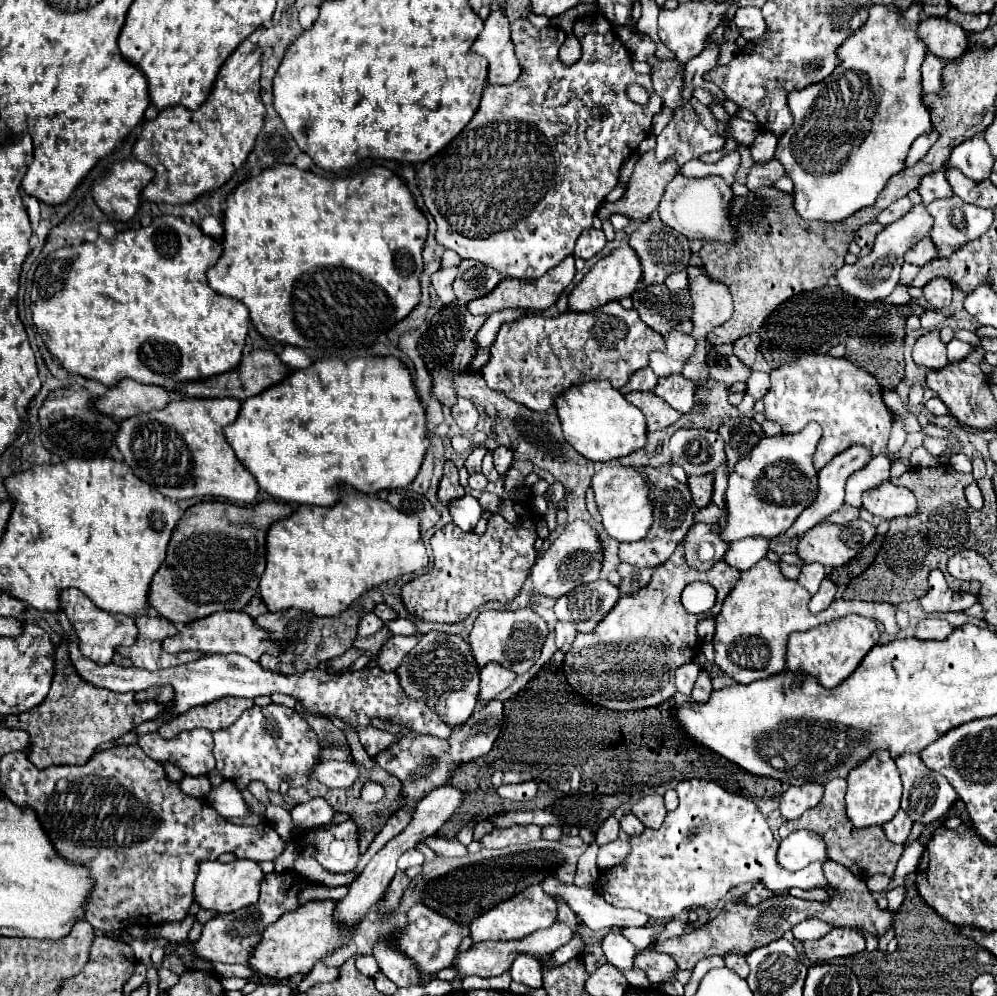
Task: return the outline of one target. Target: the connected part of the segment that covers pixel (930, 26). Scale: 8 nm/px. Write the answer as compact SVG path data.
M925 18L917 30L919 38L927 44L927 50L943 60L955 60L967 50L967 36L959 24L951 24L947 18Z

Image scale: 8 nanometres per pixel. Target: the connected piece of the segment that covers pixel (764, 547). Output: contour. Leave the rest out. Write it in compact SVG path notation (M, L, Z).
M751 536L751 538L743 538L731 544L729 552L725 554L727 564L731 564L733 568L739 570L749 570L753 568L759 560L763 560L769 552L771 540L763 538L763 536Z

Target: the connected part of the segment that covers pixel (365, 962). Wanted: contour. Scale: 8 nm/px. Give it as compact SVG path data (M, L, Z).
M363 956L363 958L357 958L355 966L357 966L357 970L359 970L359 972L363 972L364 975L369 977L374 977L375 972L379 970L379 966L375 964L375 960L371 960L371 956Z

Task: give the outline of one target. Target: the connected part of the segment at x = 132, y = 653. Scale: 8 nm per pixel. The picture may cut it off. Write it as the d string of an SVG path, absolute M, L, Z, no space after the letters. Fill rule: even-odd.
M139 616L137 620L139 634L135 638L135 644L125 648L125 656L137 666L145 670L155 670L161 654L161 642L167 636L175 636L177 628L171 620L165 618L153 618L153 616Z

